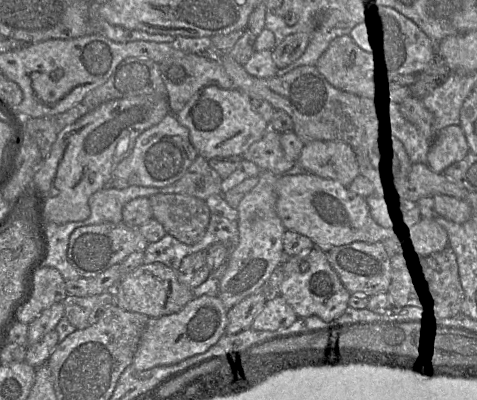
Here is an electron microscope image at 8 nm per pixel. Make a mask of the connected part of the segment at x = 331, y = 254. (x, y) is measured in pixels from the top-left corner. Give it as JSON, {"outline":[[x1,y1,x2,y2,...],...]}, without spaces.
{"outline":[[352,242,333,248,327,253,328,261,345,289,351,294,370,297,387,293,391,283,391,267,384,243]]}

